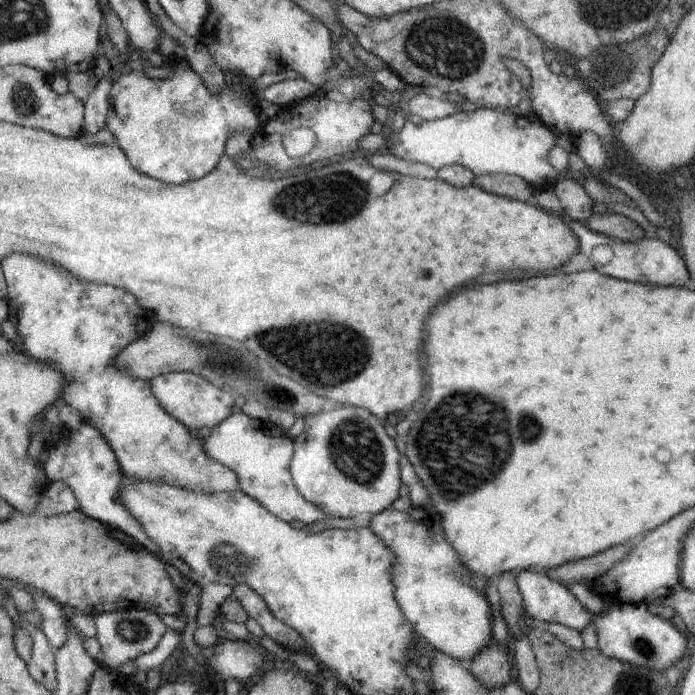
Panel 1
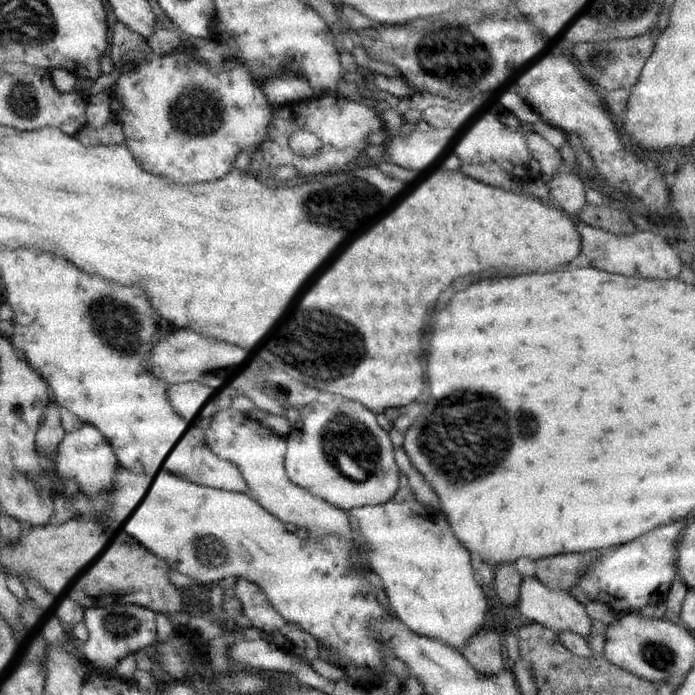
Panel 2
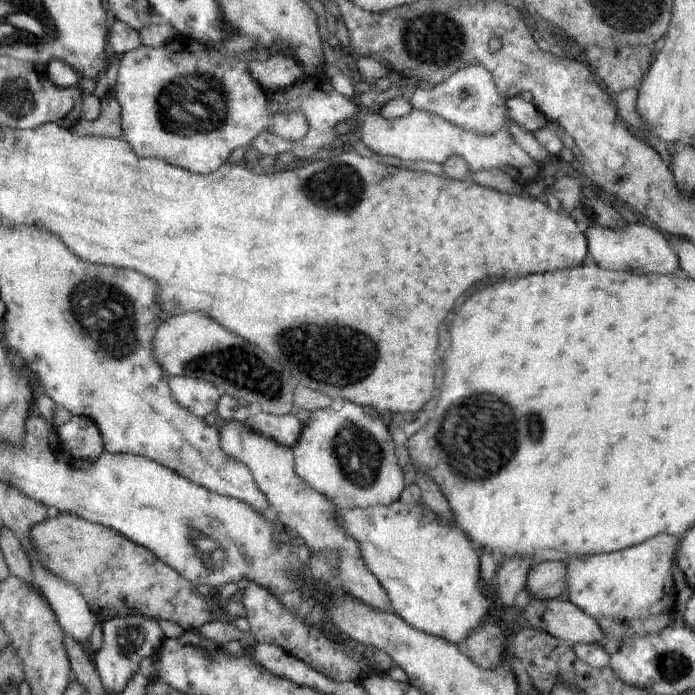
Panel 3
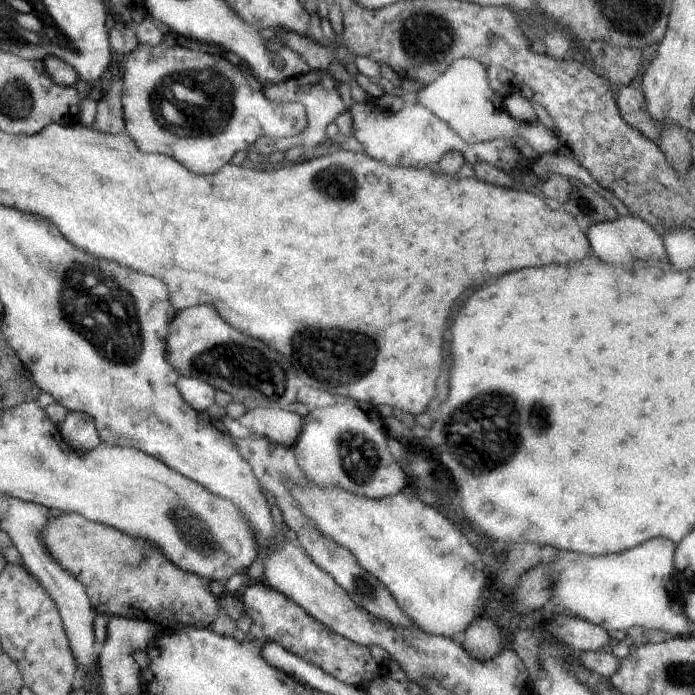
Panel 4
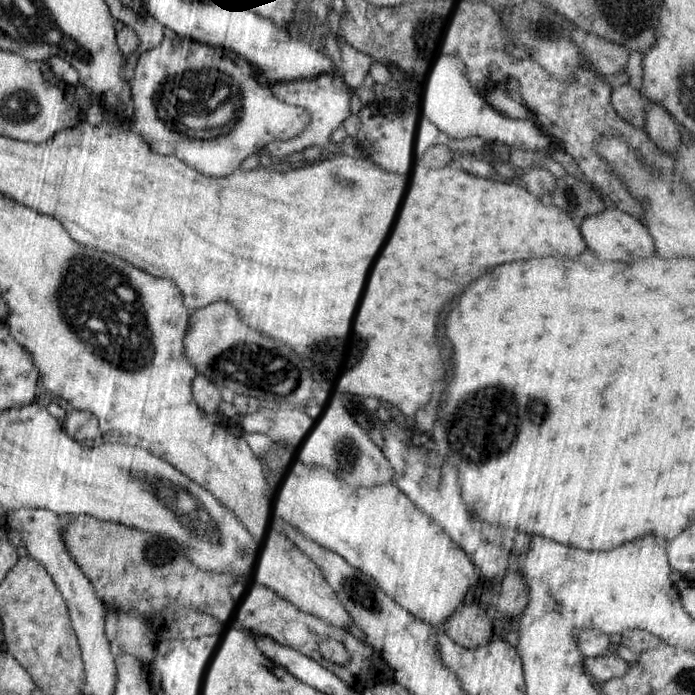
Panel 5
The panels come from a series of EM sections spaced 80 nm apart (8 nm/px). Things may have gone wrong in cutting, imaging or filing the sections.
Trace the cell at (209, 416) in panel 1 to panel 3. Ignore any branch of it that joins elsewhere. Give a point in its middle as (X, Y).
(201, 398)

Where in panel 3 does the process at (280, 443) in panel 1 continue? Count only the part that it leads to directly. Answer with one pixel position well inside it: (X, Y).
(297, 506)

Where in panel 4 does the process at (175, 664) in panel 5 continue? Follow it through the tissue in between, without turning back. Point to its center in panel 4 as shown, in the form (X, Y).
(196, 667)

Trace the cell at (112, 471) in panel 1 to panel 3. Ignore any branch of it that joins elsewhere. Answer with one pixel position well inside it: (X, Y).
(80, 438)

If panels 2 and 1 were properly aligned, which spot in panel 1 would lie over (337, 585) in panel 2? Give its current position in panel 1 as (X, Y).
(341, 589)

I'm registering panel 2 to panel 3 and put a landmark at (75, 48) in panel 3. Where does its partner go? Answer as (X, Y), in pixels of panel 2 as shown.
(78, 50)

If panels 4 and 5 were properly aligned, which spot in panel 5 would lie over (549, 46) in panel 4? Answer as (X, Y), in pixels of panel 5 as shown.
(538, 42)

